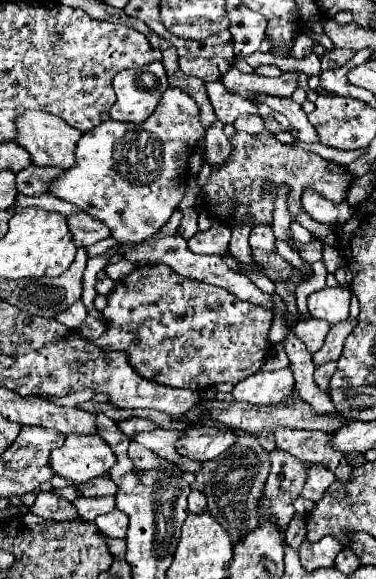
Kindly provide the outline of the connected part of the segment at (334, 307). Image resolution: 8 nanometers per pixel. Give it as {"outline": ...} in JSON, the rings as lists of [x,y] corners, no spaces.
{"outline":[[[322,288],[308,296],[308,312],[312,318],[338,324],[350,316],[350,290],[348,288]]]}

